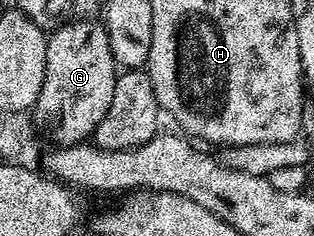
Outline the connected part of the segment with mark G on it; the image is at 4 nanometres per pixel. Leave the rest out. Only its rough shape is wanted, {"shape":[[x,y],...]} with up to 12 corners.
{"shape":[[103,22],[48,35],[30,115],[57,144],[91,140],[118,68]]}

